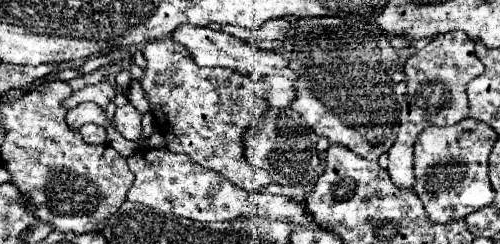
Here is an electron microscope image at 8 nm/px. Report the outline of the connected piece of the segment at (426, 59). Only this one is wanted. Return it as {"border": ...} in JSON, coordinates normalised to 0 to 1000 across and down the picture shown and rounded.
{"border":[[[896,131],[864,156],[840,213],[808,262],[812,410],[800,459],[800,541],[788,598],[776,615],[776,705],[800,779],[828,779],[828,582],[848,525],[904,516],[936,484],[936,336],[968,295],[968,262],[948,221],[948,180],[928,131]]]}

